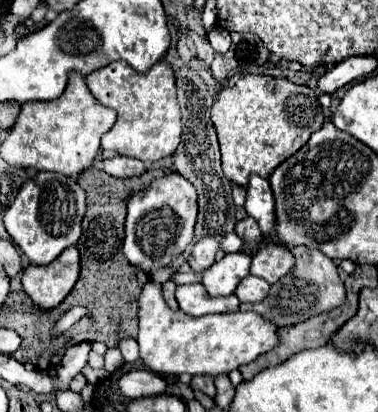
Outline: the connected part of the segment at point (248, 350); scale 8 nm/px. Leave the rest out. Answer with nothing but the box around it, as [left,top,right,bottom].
[140,283,278,375]

